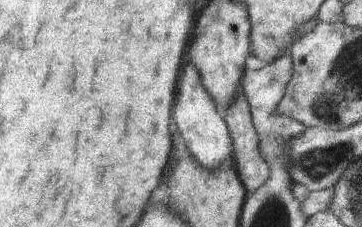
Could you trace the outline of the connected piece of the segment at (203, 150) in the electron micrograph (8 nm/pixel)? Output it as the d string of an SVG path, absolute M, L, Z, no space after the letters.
M189 61L182 65L182 75L178 81L176 109L172 115L172 122L176 123L176 127L186 144L186 149L194 161L208 171L216 171L224 161L234 161L232 137L230 137L224 114L210 99L210 95L202 86L196 67Z

